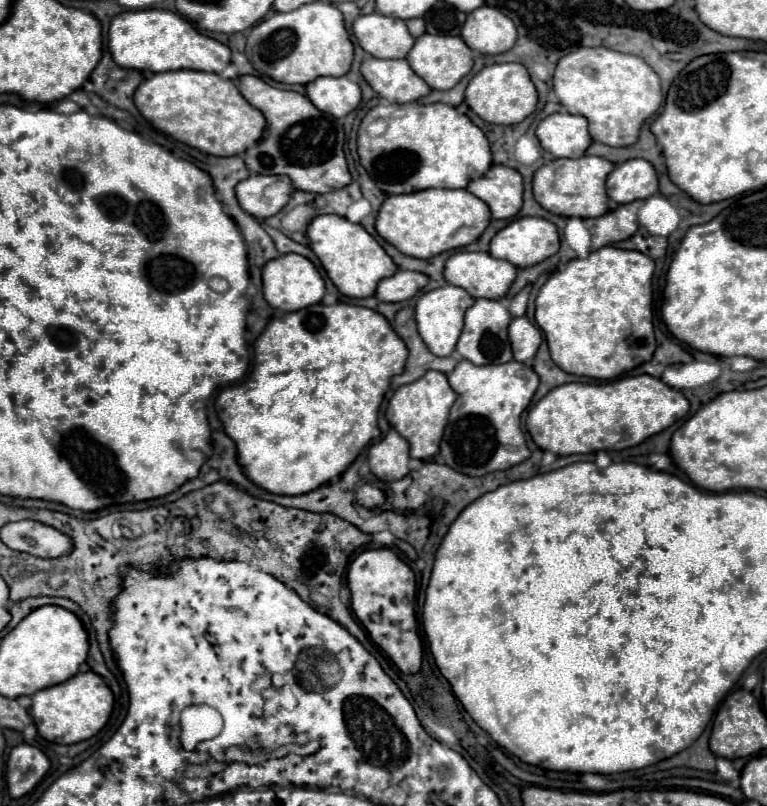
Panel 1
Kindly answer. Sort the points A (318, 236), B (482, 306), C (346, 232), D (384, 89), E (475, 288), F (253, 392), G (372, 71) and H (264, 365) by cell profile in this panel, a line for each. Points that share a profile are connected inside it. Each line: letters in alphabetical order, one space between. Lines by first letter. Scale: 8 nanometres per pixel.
A C
B
D G
E
F H

